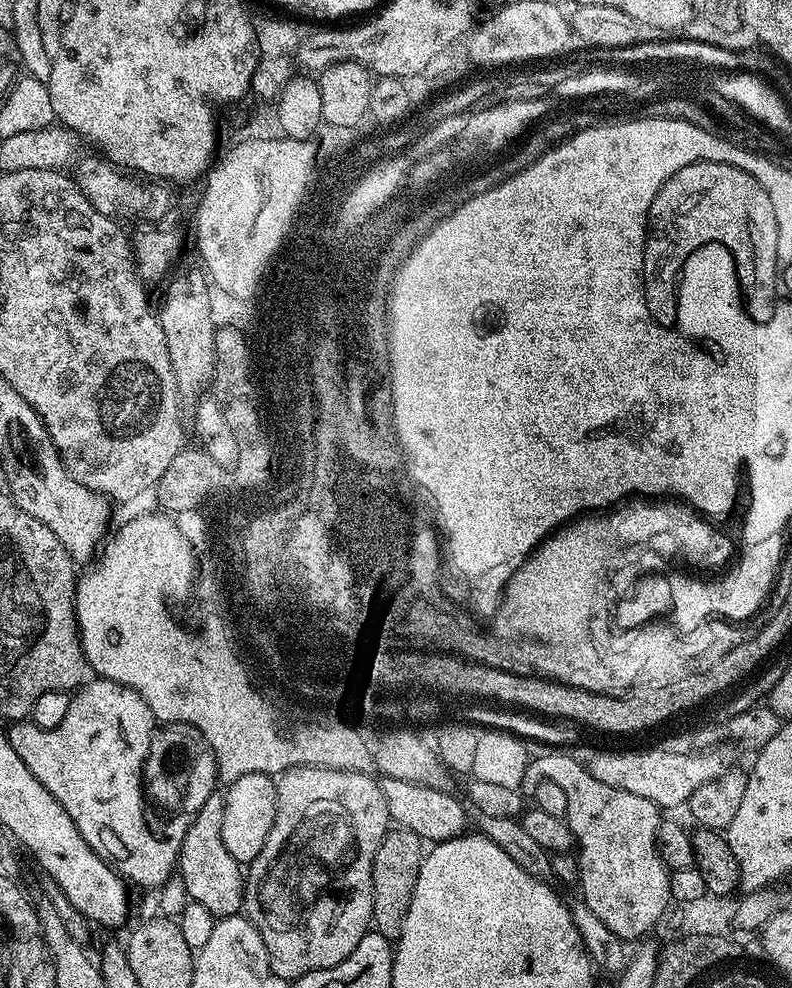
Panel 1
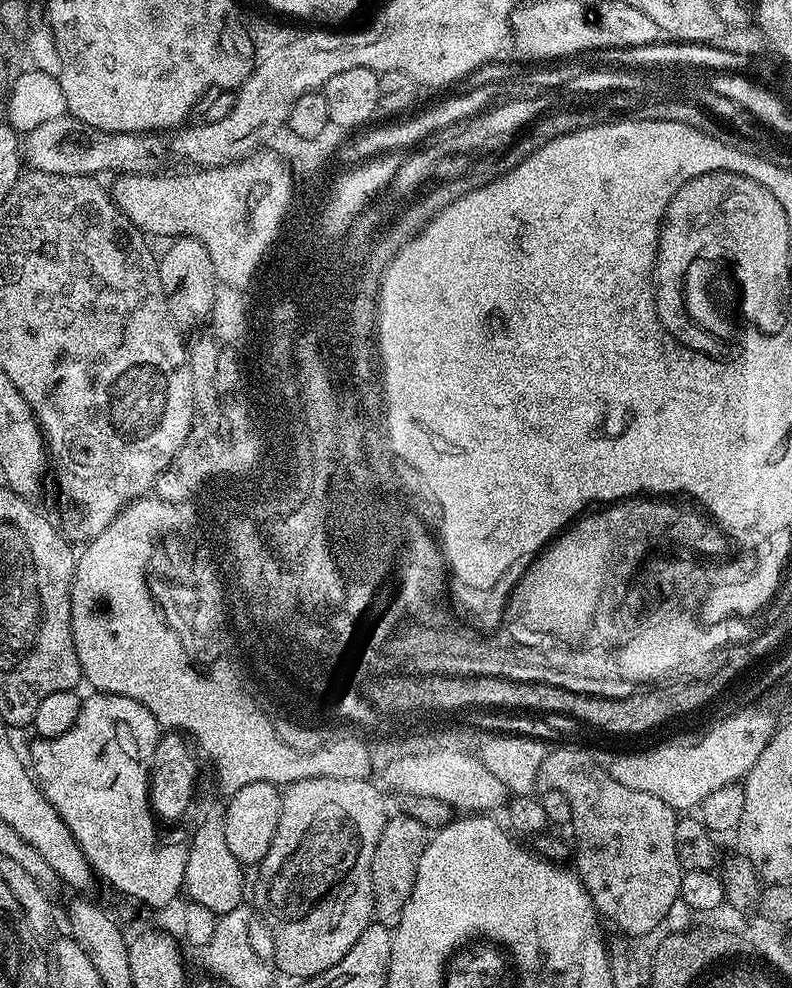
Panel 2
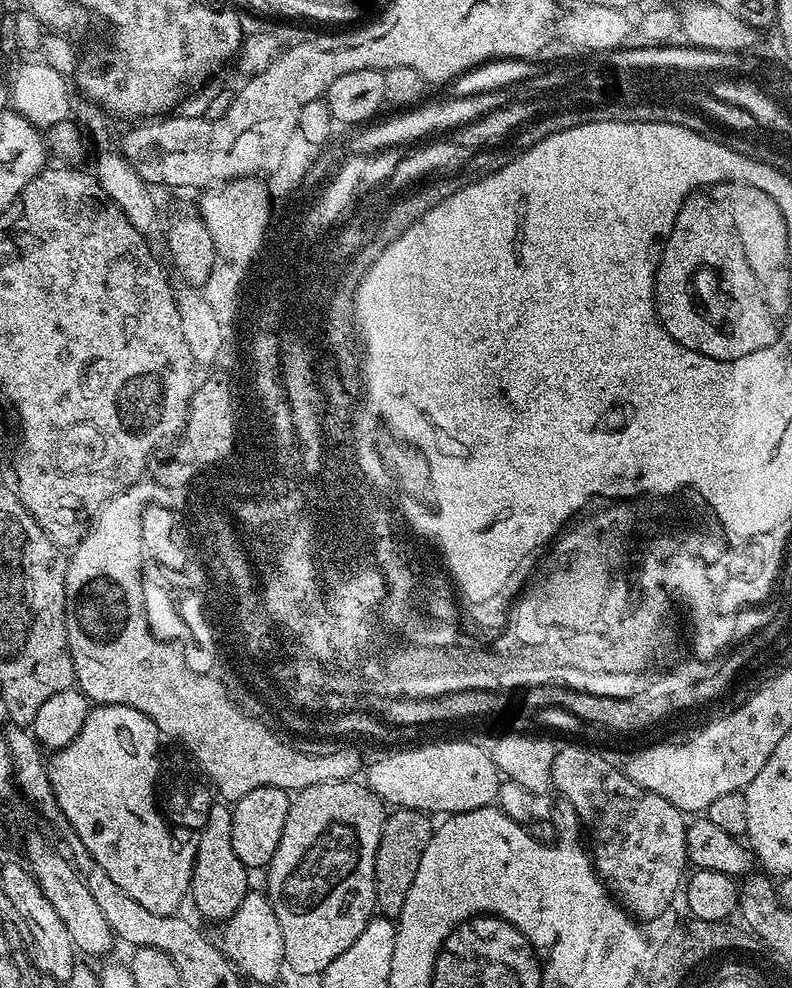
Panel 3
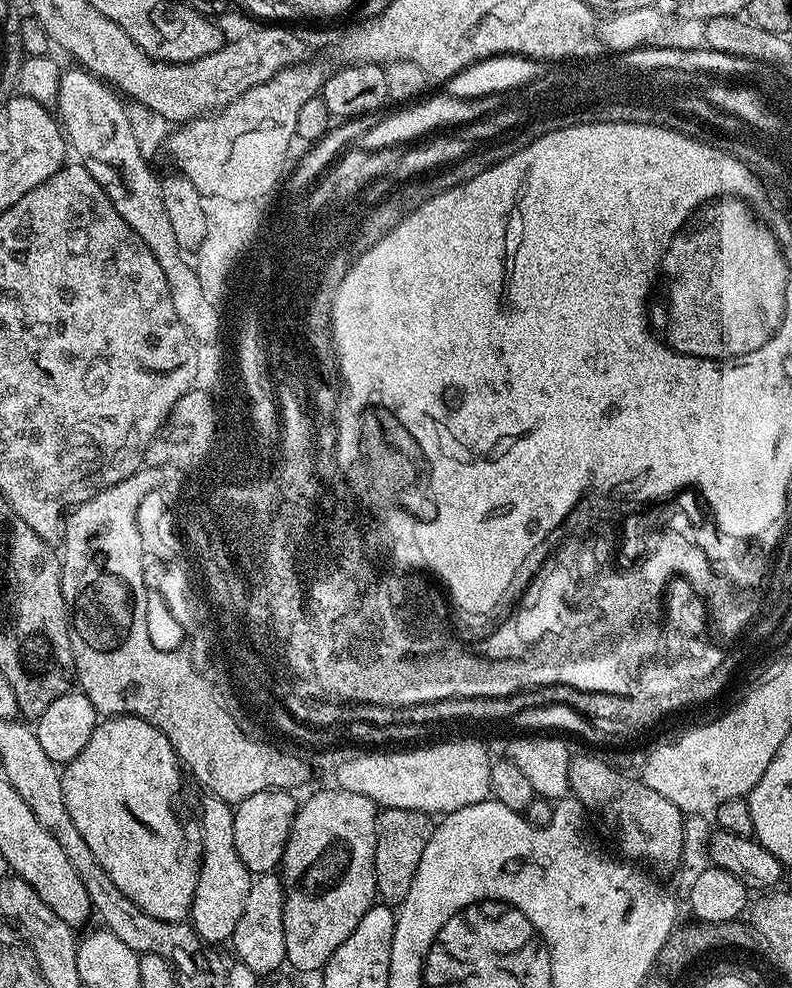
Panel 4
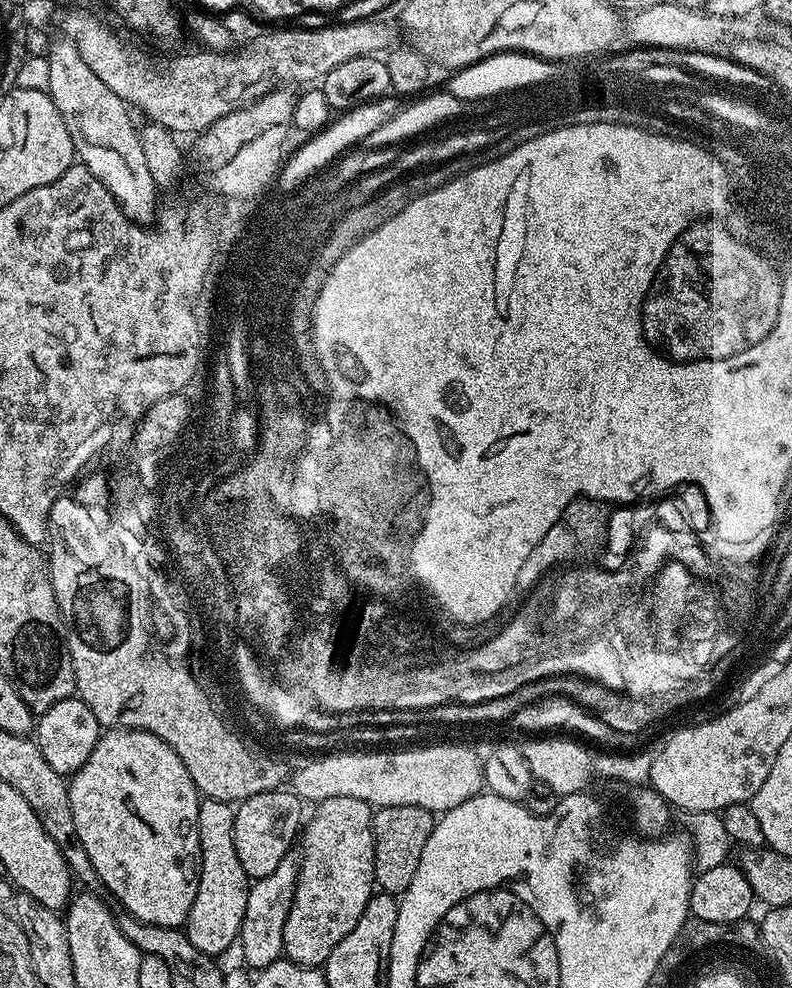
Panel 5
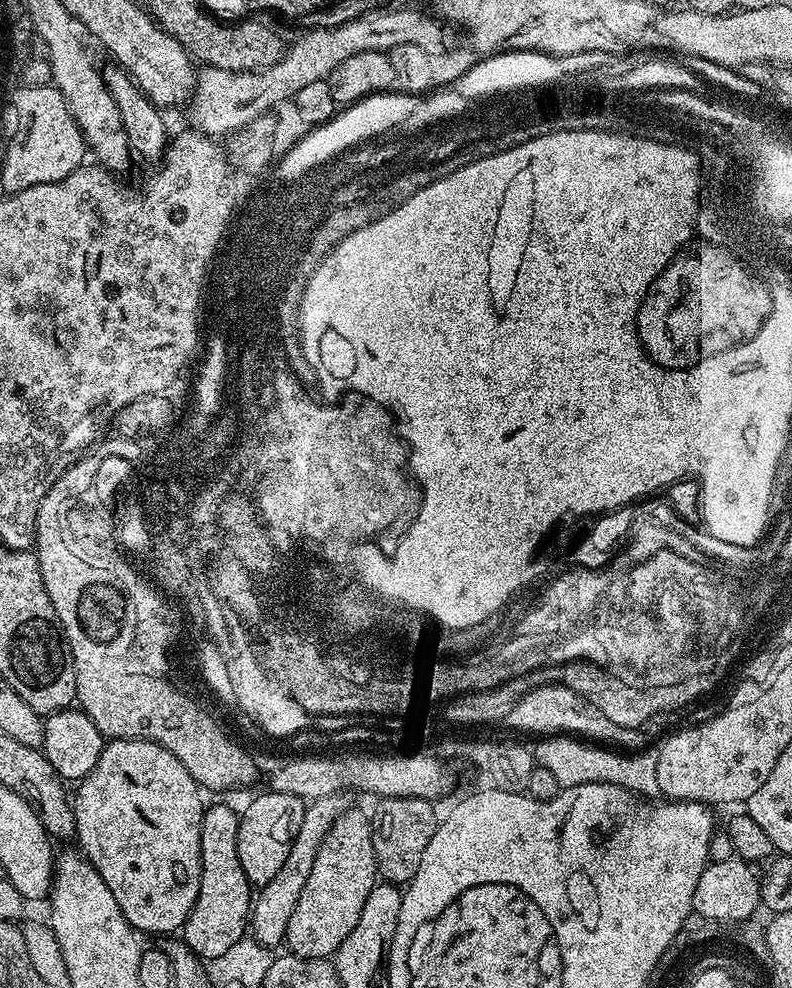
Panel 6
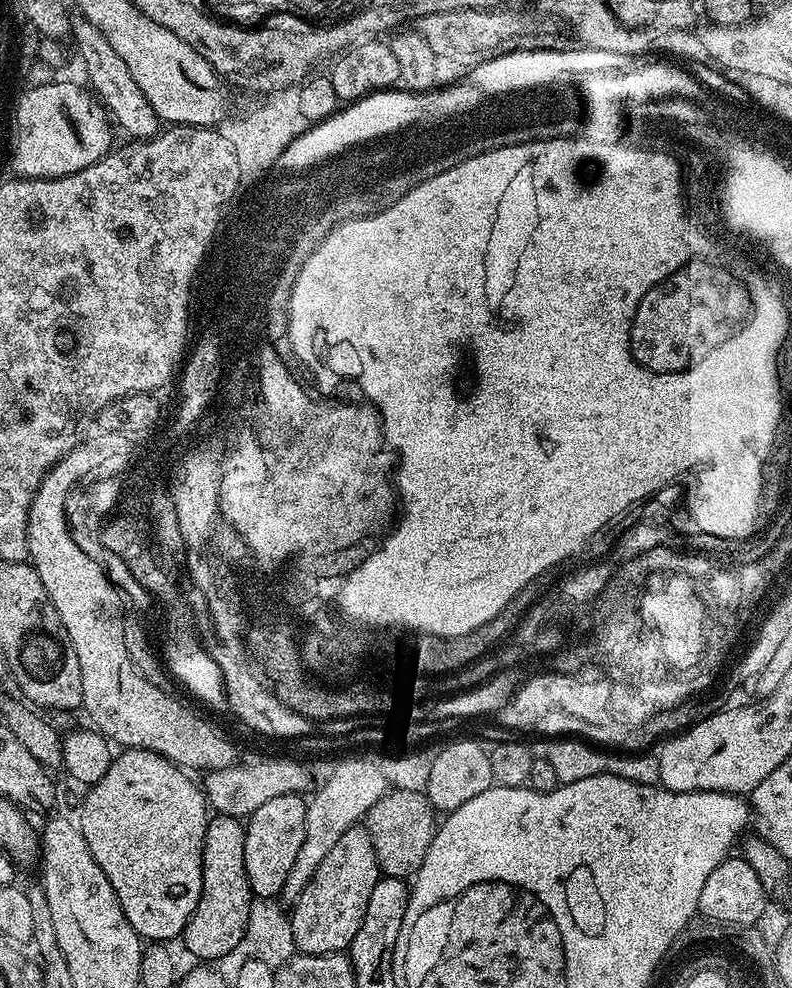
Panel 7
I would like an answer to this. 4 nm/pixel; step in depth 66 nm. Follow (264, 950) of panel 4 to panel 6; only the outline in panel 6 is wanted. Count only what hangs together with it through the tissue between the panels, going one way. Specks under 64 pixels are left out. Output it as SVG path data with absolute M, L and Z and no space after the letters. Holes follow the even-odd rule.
M342 794L324 796L322 799L311 801L305 807L302 825L299 826L298 834L295 835L294 844L290 848L285 865L278 870L277 877L261 887L253 901L250 930L257 943L267 948L274 948L285 941L290 916L293 914L298 898L301 897L303 887L306 886L306 880L313 869L318 850L326 834L336 824L337 818L350 806L350 802L347 802L345 798L346 796Z

